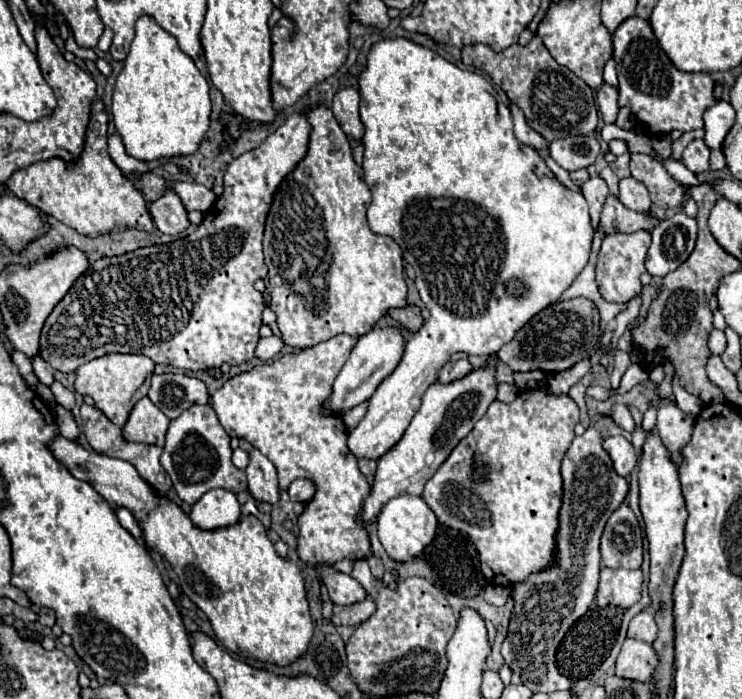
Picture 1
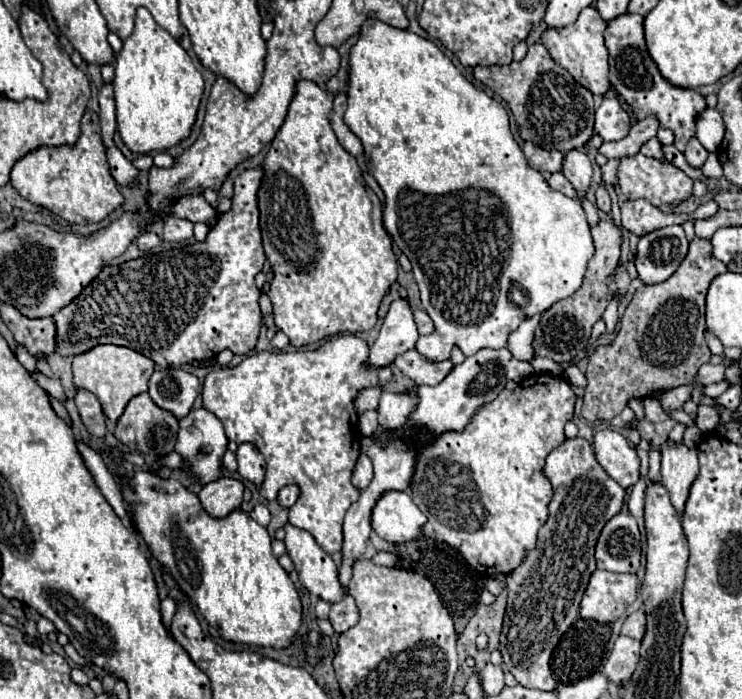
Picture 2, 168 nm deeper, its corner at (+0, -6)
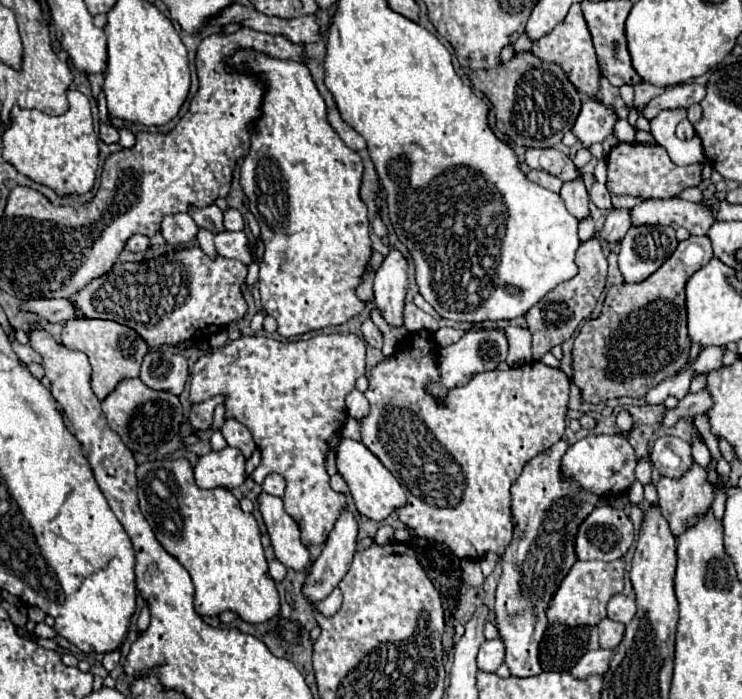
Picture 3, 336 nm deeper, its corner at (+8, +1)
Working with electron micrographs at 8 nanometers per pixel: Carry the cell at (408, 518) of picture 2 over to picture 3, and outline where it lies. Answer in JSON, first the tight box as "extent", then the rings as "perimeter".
{"extent":[336,439,406,521],"perimeter":[[[342,439],[338,443],[338,447],[336,447],[336,467],[338,467],[338,473],[342,475],[342,479],[346,481],[348,489],[352,493],[352,499],[354,499],[356,509],[362,515],[366,515],[368,519],[382,521],[394,509],[398,509],[398,505],[404,505],[406,503],[406,493],[402,491],[402,487],[396,481],[396,477],[360,441]]]}

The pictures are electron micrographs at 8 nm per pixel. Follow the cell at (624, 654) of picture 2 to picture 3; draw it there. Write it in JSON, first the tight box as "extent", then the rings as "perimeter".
{"extent":[598,617,624,649],"perimeter":[[[606,617],[606,619],[602,619],[598,623],[598,633],[600,633],[600,647],[604,647],[604,649],[616,649],[618,641],[622,641],[624,625]]]}

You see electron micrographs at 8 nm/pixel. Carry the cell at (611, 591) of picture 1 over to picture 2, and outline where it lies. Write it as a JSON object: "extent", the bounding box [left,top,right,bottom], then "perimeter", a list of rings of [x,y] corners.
{"extent":[580,570,636,622],"perimeter":[[[596,570],[582,598],[580,616],[596,622],[616,622],[636,600],[636,574],[616,574]]]}

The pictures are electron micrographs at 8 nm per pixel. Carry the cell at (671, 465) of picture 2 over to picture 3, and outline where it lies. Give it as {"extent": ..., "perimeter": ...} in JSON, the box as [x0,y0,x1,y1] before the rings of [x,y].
{"extent":[656,465,716,537],"perimeter":[[[694,465],[694,469],[690,469],[690,473],[686,473],[686,477],[680,479],[670,479],[670,477],[662,477],[656,485],[658,489],[658,507],[660,513],[664,515],[664,519],[670,525],[670,531],[674,537],[682,535],[686,529],[694,527],[710,509],[716,489],[714,485],[708,481],[706,471],[700,465]]]}

